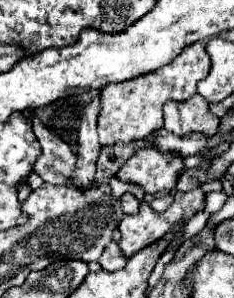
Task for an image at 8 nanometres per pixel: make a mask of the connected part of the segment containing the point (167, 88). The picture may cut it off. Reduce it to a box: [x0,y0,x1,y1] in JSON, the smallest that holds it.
[98,42,210,144]

